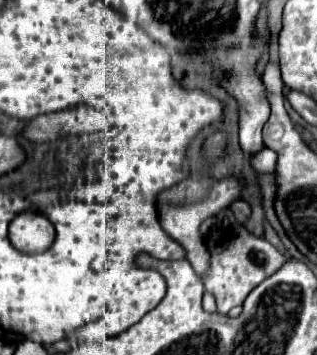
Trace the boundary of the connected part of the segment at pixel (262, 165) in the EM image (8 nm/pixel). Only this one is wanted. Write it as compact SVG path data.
M267 147L249 157L249 163L257 173L271 173L275 167L275 161L277 161L277 155Z

